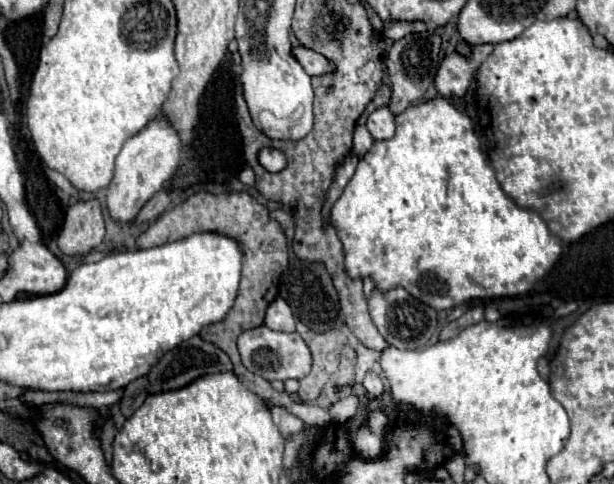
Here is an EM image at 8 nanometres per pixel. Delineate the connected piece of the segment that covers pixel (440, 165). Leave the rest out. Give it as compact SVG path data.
M437 96L429 102L421 102L415 106L409 106L403 114L397 118L397 132L391 140L375 142L373 148L361 156L357 170L349 184L345 186L343 194L331 208L331 224L337 228L337 234L343 242L345 248L345 270L351 274L351 278L365 278L371 276L373 282L379 286L379 290L389 290L391 286L403 286L411 296L419 298L421 302L427 302L435 310L447 310L461 306L463 302L469 302L474 299L497 299L509 298L509 296L523 296L533 290L533 286L555 266L559 260L565 242L561 236L553 234L547 220L541 216L541 212L533 208L521 208L513 198L505 194L501 188L495 170L491 166L489 156L481 150L481 142L475 136L473 124L465 112L459 112L453 104L449 104L443 96Z

